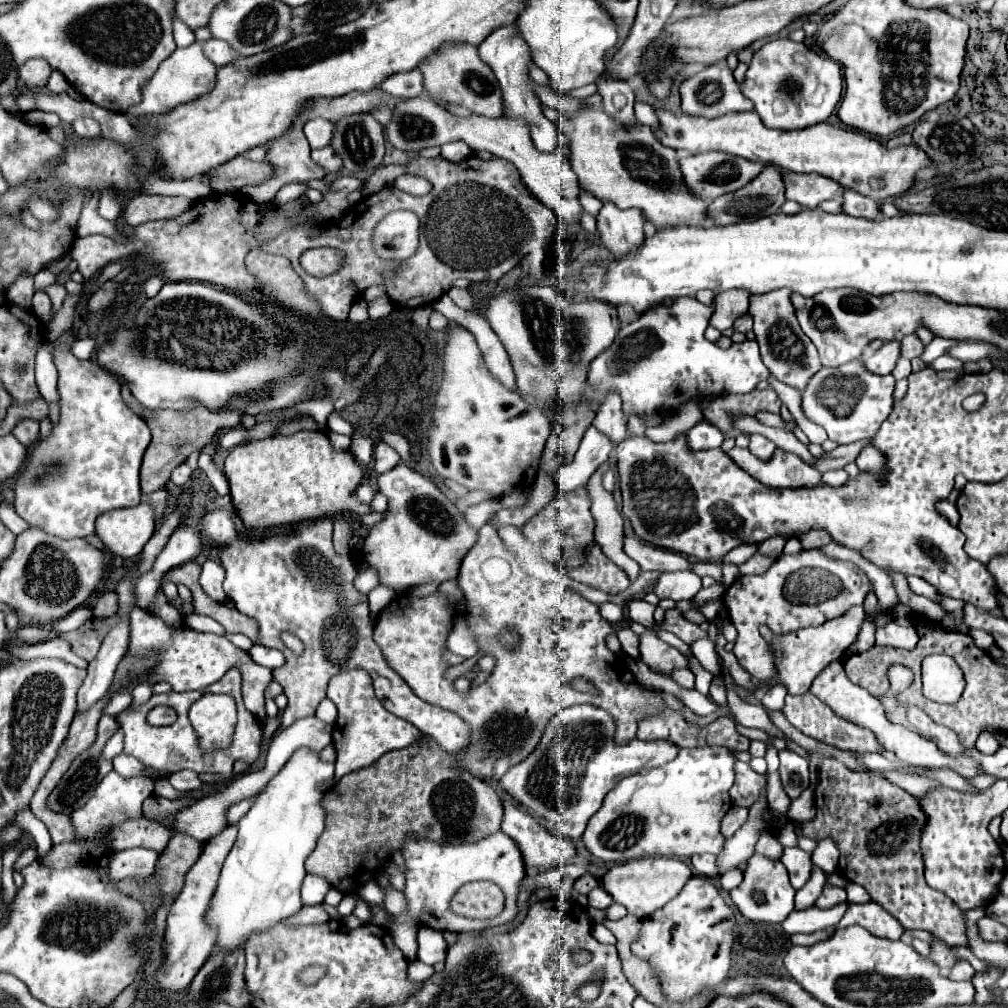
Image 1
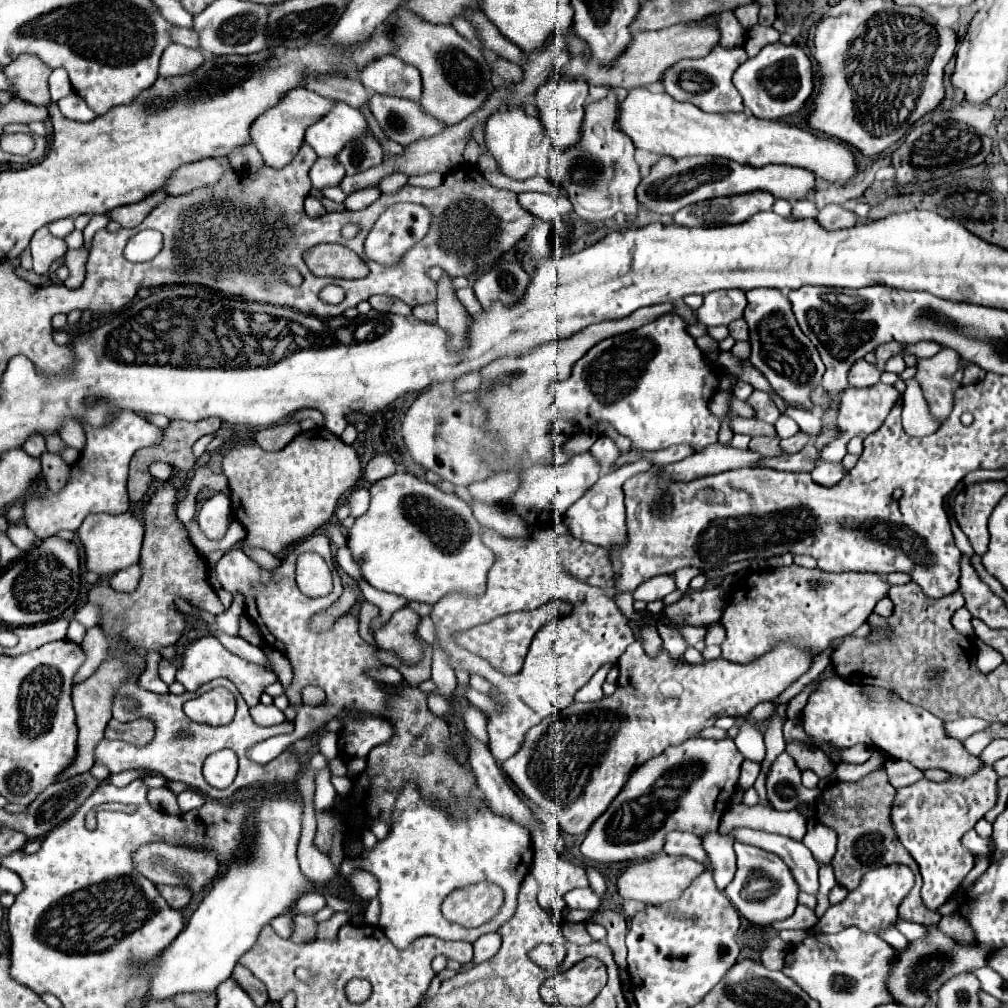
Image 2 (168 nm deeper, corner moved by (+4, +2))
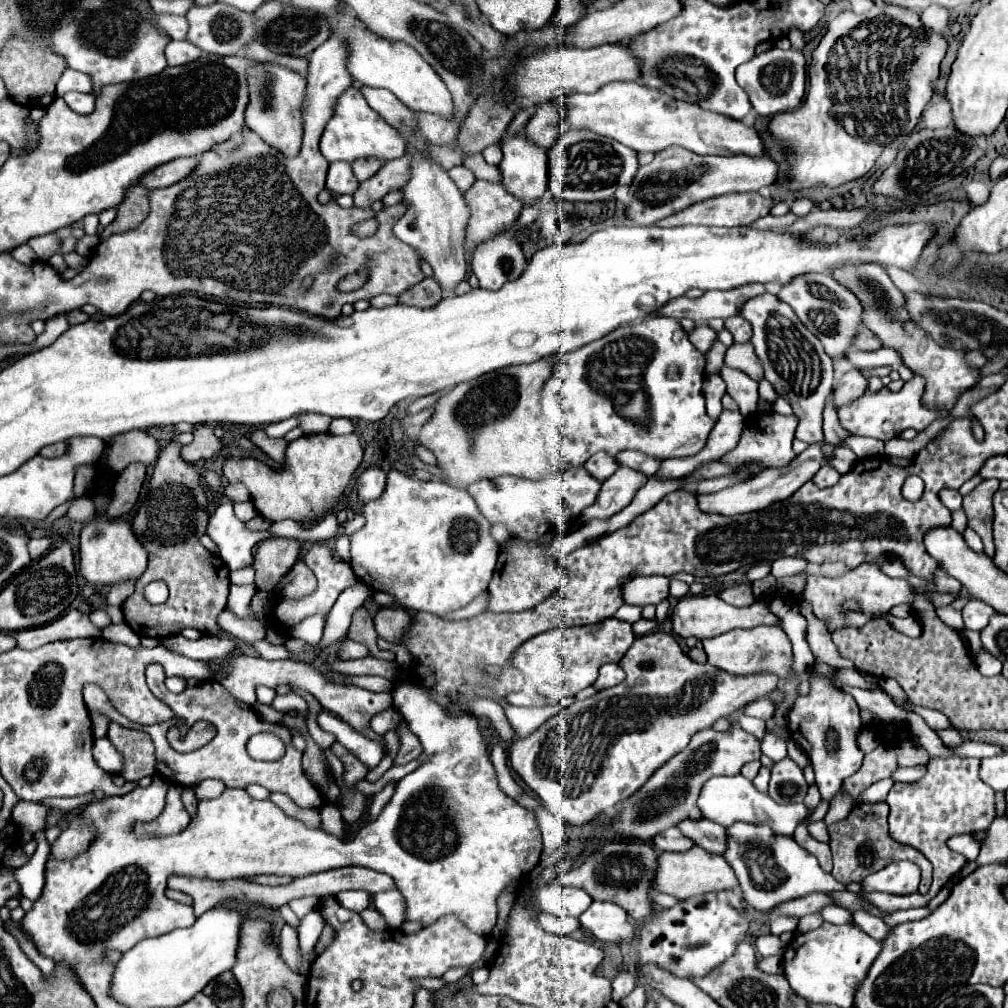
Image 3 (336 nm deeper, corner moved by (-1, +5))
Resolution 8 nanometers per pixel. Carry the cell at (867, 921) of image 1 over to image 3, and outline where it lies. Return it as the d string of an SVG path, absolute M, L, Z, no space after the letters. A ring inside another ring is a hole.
M897 861L865 877L861 885L865 893L881 891L881 893L891 893L891 895L911 895L917 891L919 881L921 881L921 875L915 863Z

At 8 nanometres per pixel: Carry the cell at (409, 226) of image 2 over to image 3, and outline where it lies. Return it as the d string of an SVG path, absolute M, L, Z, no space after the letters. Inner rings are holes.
M401 131L407 141L407 151L415 155L413 171L409 183L403 187L403 201L407 203L405 215L393 225L393 235L415 247L421 257L433 267L435 281L443 289L443 297L453 297L455 287L467 277L467 255L465 255L465 225L469 219L469 209L457 185L449 179L447 171L443 171L437 163L425 161L421 151L425 149L425 141L417 135L407 135Z

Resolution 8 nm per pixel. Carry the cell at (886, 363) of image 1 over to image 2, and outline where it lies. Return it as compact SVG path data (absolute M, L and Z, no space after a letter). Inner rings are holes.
M858 360L854 362L854 366L850 368L848 374L848 384L850 386L858 386L858 388L866 388L866 386L874 386L880 380L882 370L874 364L868 364L866 360Z

